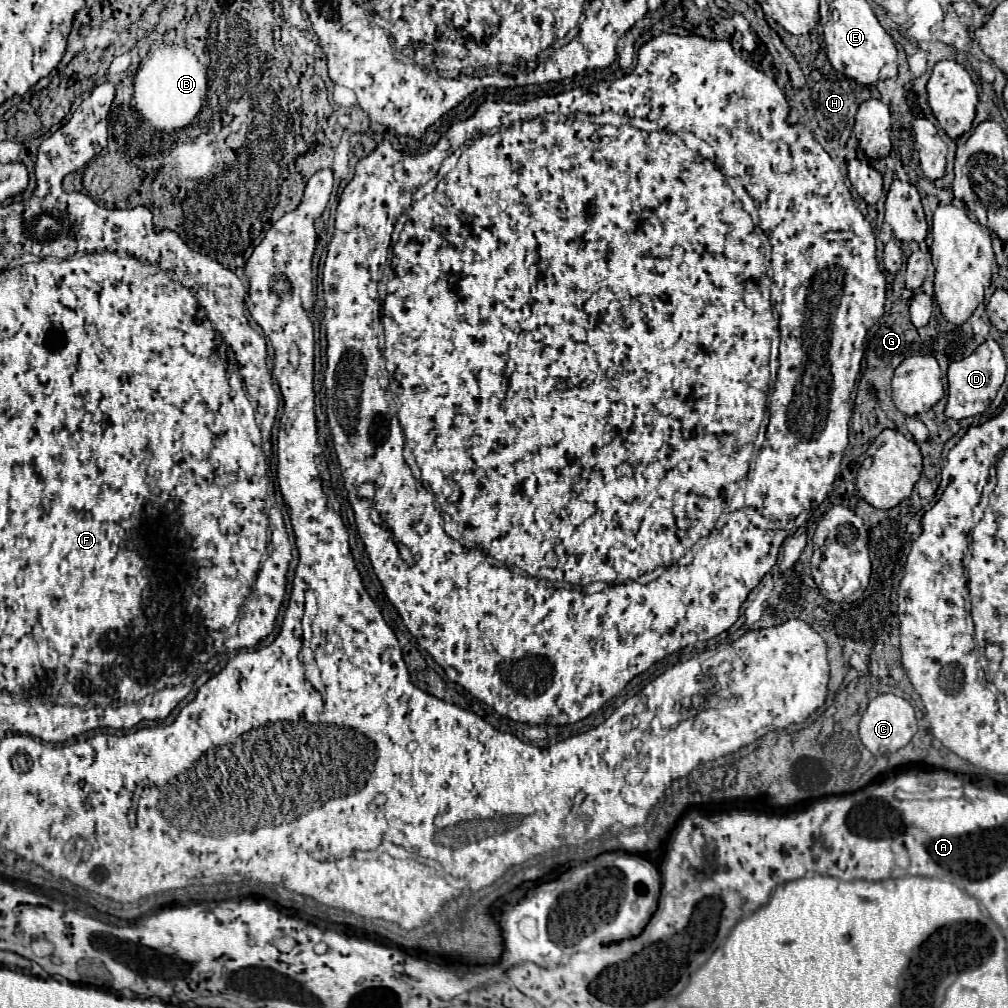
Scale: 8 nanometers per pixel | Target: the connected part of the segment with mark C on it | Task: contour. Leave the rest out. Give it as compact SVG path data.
M881 694L873 698L859 722L861 742L875 756L883 756L883 754L903 748L915 736L915 732L917 732L917 718L915 718L913 706L905 698L895 696L895 694Z

